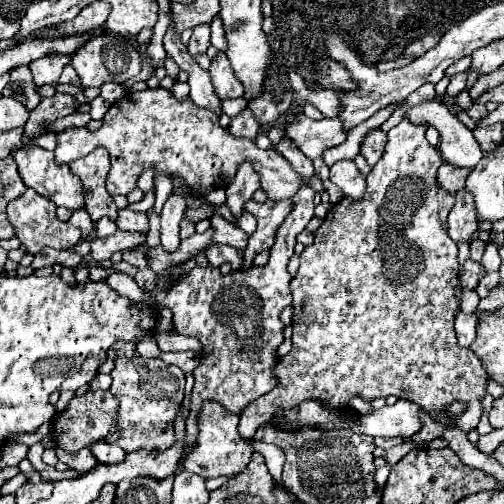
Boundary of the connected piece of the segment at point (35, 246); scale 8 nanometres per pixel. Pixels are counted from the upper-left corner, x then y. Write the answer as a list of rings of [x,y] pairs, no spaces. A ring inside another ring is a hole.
[[[26,189],[24,195],[20,195],[8,203],[8,221],[12,223],[12,227],[16,227],[14,229],[16,237],[26,245],[26,251],[32,255],[40,253],[44,247],[72,249],[82,239],[80,231],[76,231],[76,227],[56,219],[56,205],[52,201],[48,201],[44,195],[36,193],[34,189]]]

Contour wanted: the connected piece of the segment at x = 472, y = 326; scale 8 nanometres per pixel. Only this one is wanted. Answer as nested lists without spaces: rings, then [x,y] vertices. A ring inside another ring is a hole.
[[[460,313],[456,317],[456,339],[460,343],[460,347],[470,347],[476,339],[476,319],[472,315],[464,315]]]

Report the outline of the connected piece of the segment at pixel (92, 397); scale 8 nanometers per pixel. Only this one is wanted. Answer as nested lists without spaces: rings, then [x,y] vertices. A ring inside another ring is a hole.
[[[88,391],[80,397],[74,397],[68,403],[68,407],[60,415],[54,415],[54,419],[52,419],[54,443],[60,445],[62,449],[68,449],[68,451],[80,451],[80,449],[88,447],[90,443],[104,439],[104,435],[108,435],[108,431],[116,431],[116,419],[114,417],[116,417],[116,399],[112,399],[110,391]]]

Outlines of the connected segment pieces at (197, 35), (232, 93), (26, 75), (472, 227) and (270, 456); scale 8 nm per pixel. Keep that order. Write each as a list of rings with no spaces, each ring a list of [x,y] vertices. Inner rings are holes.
[[[210,25],[194,27],[190,43],[188,43],[188,51],[192,55],[198,55],[198,53],[204,53],[208,45],[210,45]]]
[[[218,53],[212,61],[210,61],[210,69],[208,69],[212,83],[214,83],[214,91],[220,99],[236,99],[244,95],[242,83],[232,75],[232,69],[228,67],[228,57],[226,53]]]
[[[24,65],[14,67],[10,71],[10,83],[4,87],[4,95],[24,103],[24,107],[28,111],[32,111],[40,103],[40,95],[36,93],[36,85],[32,81],[32,75],[30,75],[28,67],[24,67]]]
[[[458,191],[456,203],[448,215],[448,235],[452,241],[462,243],[470,241],[476,229],[478,229],[478,217],[474,211],[472,195],[468,195],[468,191]]]
[[[252,439],[250,444],[256,452],[264,456],[273,481],[278,483],[278,485],[284,485],[282,481],[282,471],[285,463],[285,455],[282,450],[274,444],[263,443],[255,439]]]

